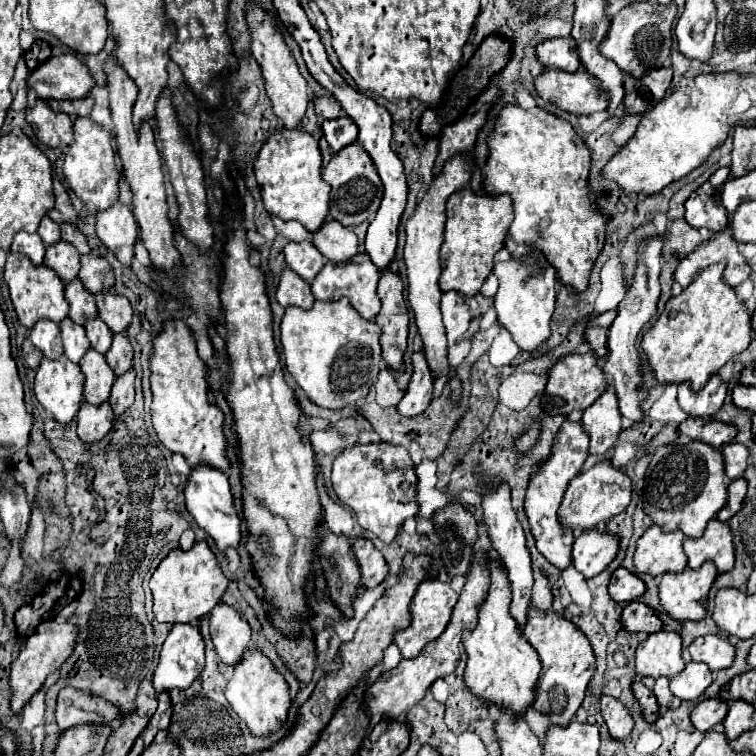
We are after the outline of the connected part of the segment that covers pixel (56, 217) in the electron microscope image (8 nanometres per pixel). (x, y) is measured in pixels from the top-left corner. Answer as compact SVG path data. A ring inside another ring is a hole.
M54 178L54 194L56 194L56 204L54 204L54 208L48 212L48 216L50 216L54 222L58 222L58 224L62 224L62 222L76 224L78 216L76 216L72 204L70 204L70 198L68 198L66 188L62 186L62 182L60 182L58 178Z

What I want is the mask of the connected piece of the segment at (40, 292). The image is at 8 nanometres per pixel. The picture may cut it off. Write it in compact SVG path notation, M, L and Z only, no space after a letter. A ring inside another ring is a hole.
M8 254L4 280L10 288L16 314L26 328L32 328L42 318L52 322L62 322L64 318L68 318L70 306L64 298L64 282L56 278L54 270L48 270L46 266L32 266L32 262L28 262L28 258L24 258L22 254Z

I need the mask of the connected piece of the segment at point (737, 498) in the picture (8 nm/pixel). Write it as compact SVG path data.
M738 478L738 480L730 482L730 486L728 486L728 502L718 512L718 516L716 516L718 520L726 522L726 520L730 520L742 508L742 502L746 498L746 488L748 488L748 482L744 478Z

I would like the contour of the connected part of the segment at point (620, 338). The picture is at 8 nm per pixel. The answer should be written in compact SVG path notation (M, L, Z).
M652 238L652 240L644 240L642 242L640 258L638 258L638 268L636 268L636 274L634 274L634 282L632 282L630 290L626 292L624 300L620 302L618 316L612 322L610 332L608 332L610 354L606 356L604 372L614 382L614 390L616 390L618 404L620 404L620 412L628 420L632 420L634 424L646 420L646 414L642 410L642 402L648 398L648 394L642 388L642 366L640 366L640 352L636 348L636 340L638 340L638 334L642 332L642 328L656 314L656 304L658 304L658 298L660 298L658 276L660 276L660 268L662 268L662 260L660 260L662 246L664 246L662 238Z

